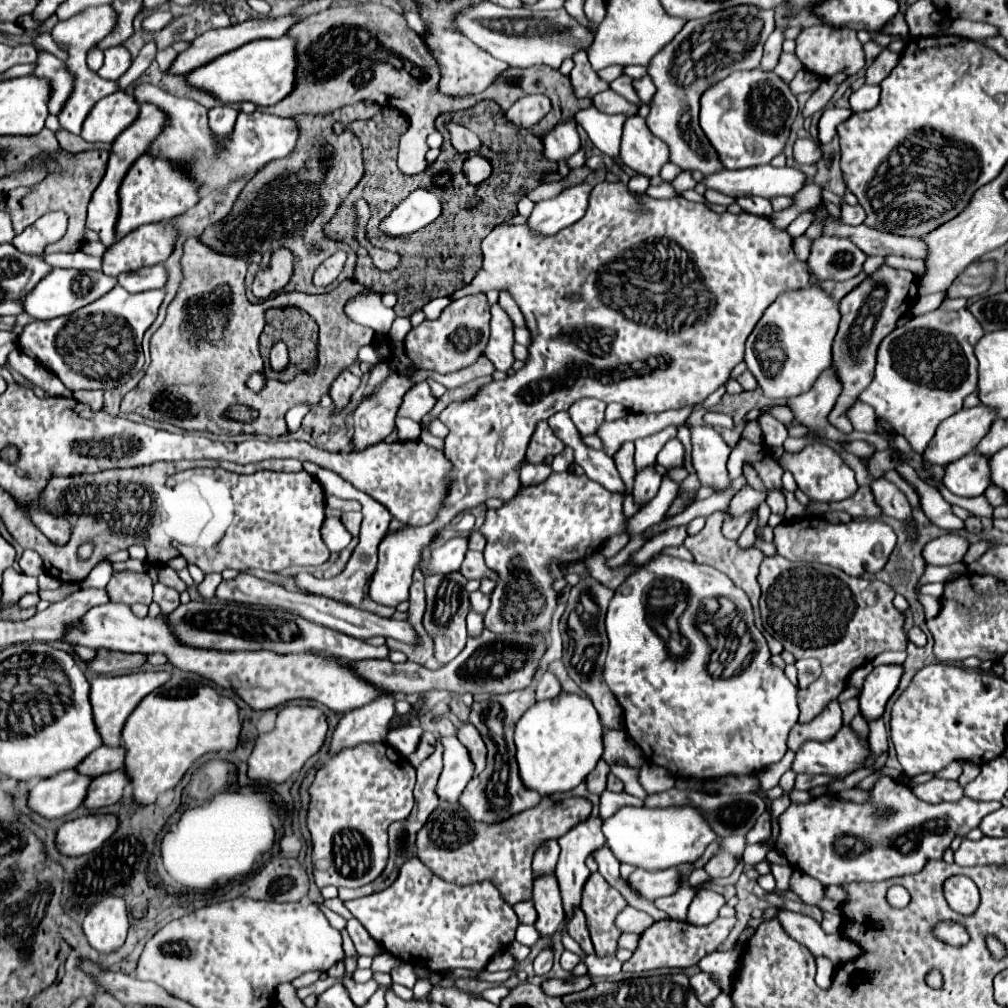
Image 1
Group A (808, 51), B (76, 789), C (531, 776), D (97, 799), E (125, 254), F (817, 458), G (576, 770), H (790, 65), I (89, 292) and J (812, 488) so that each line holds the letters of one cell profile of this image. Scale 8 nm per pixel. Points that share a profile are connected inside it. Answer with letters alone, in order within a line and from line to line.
A
B
C G
D
E
F J
H
I

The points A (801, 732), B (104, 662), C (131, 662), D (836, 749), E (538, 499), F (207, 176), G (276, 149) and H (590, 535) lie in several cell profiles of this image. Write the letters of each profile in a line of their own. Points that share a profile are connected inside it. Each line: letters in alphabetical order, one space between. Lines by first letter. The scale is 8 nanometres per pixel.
A
B C
D
E H
F G

